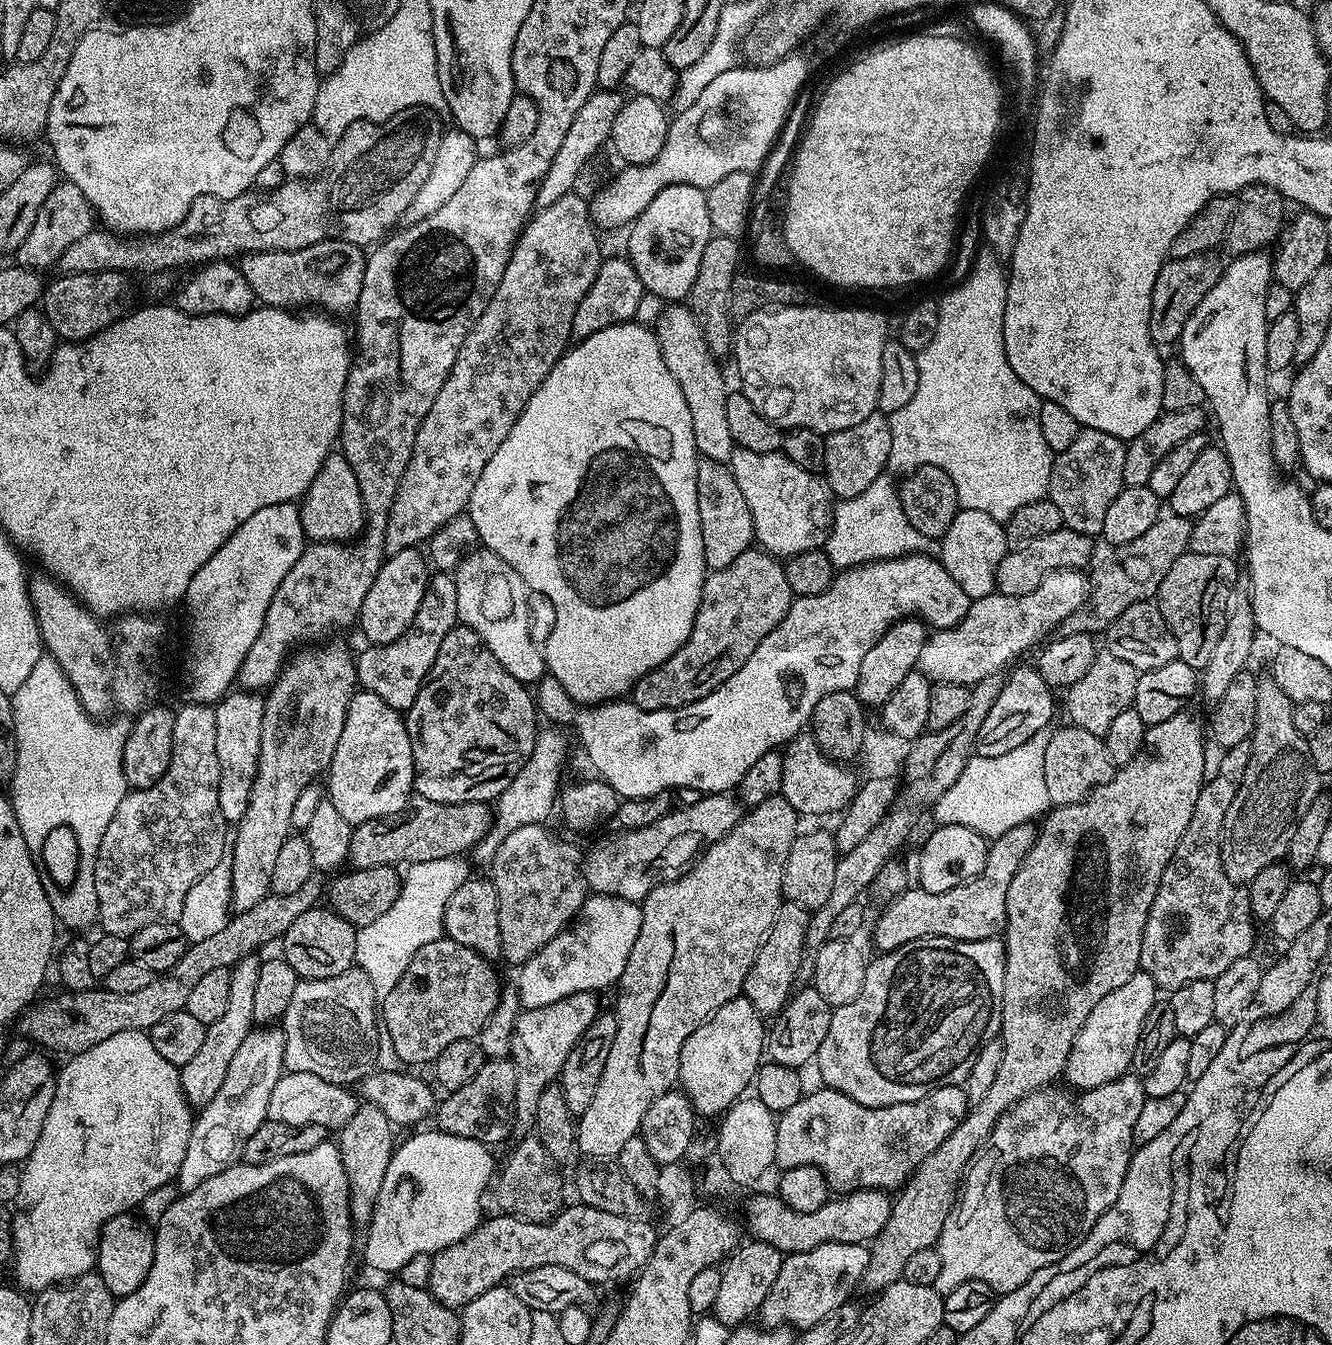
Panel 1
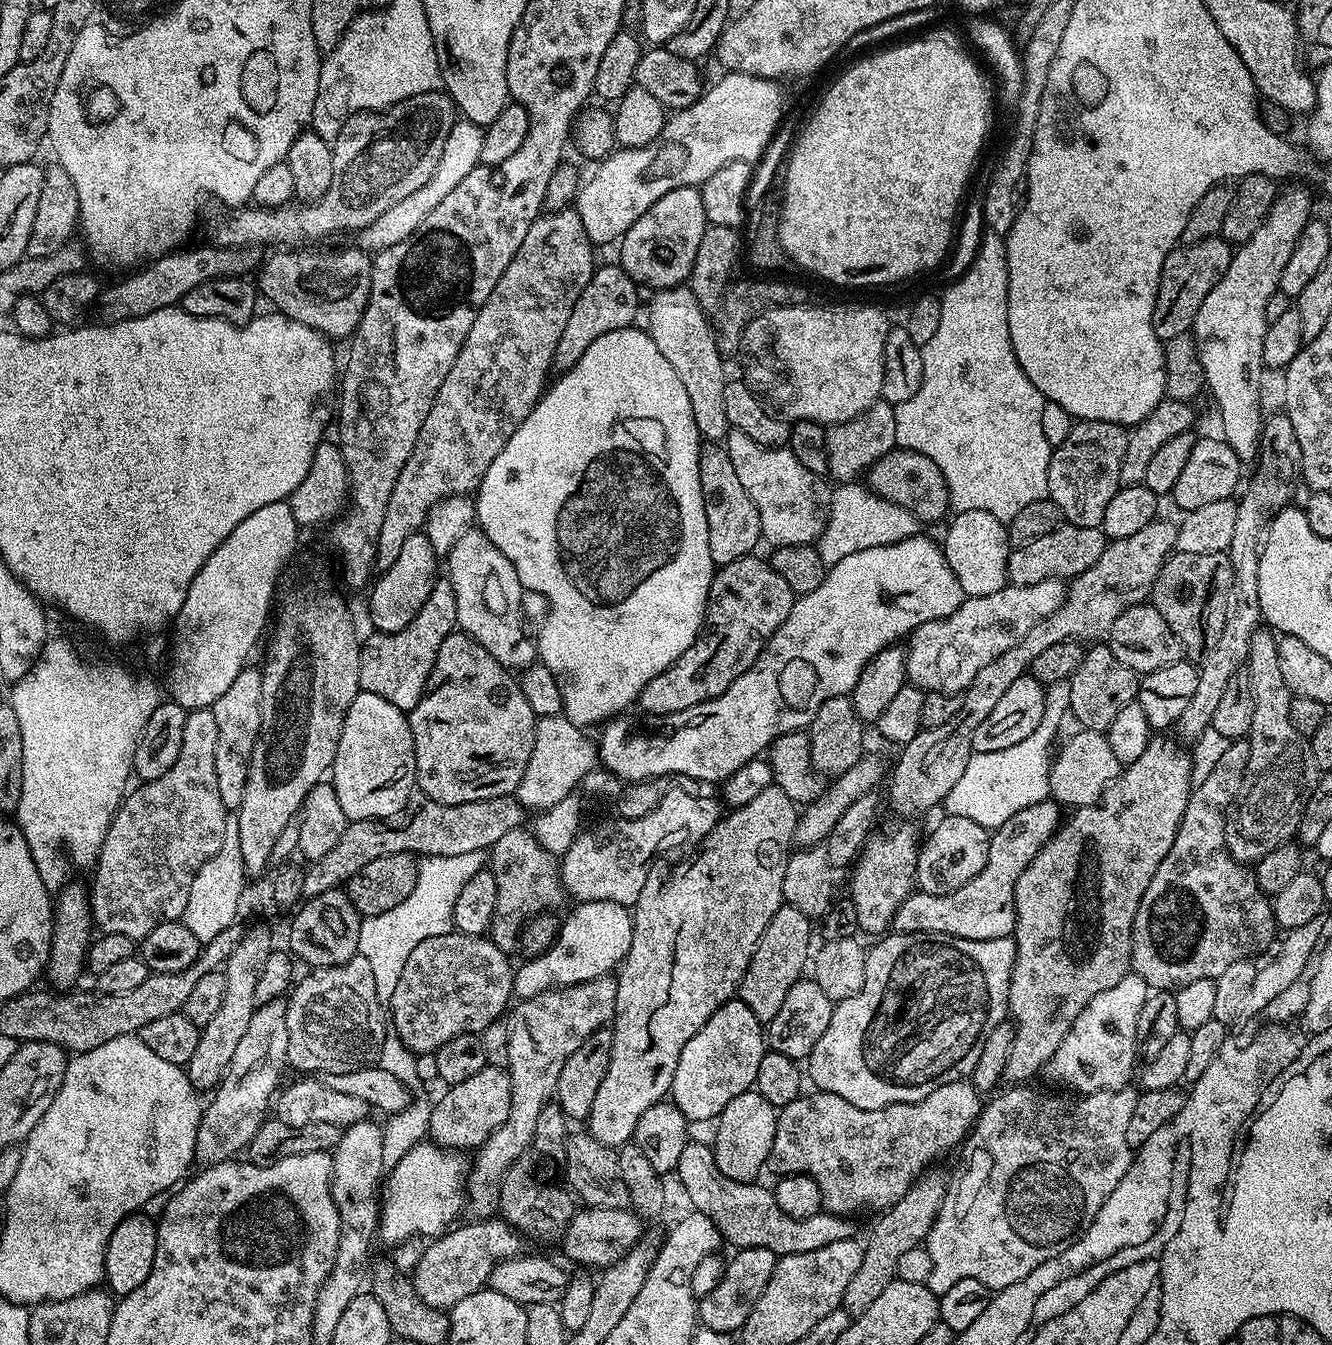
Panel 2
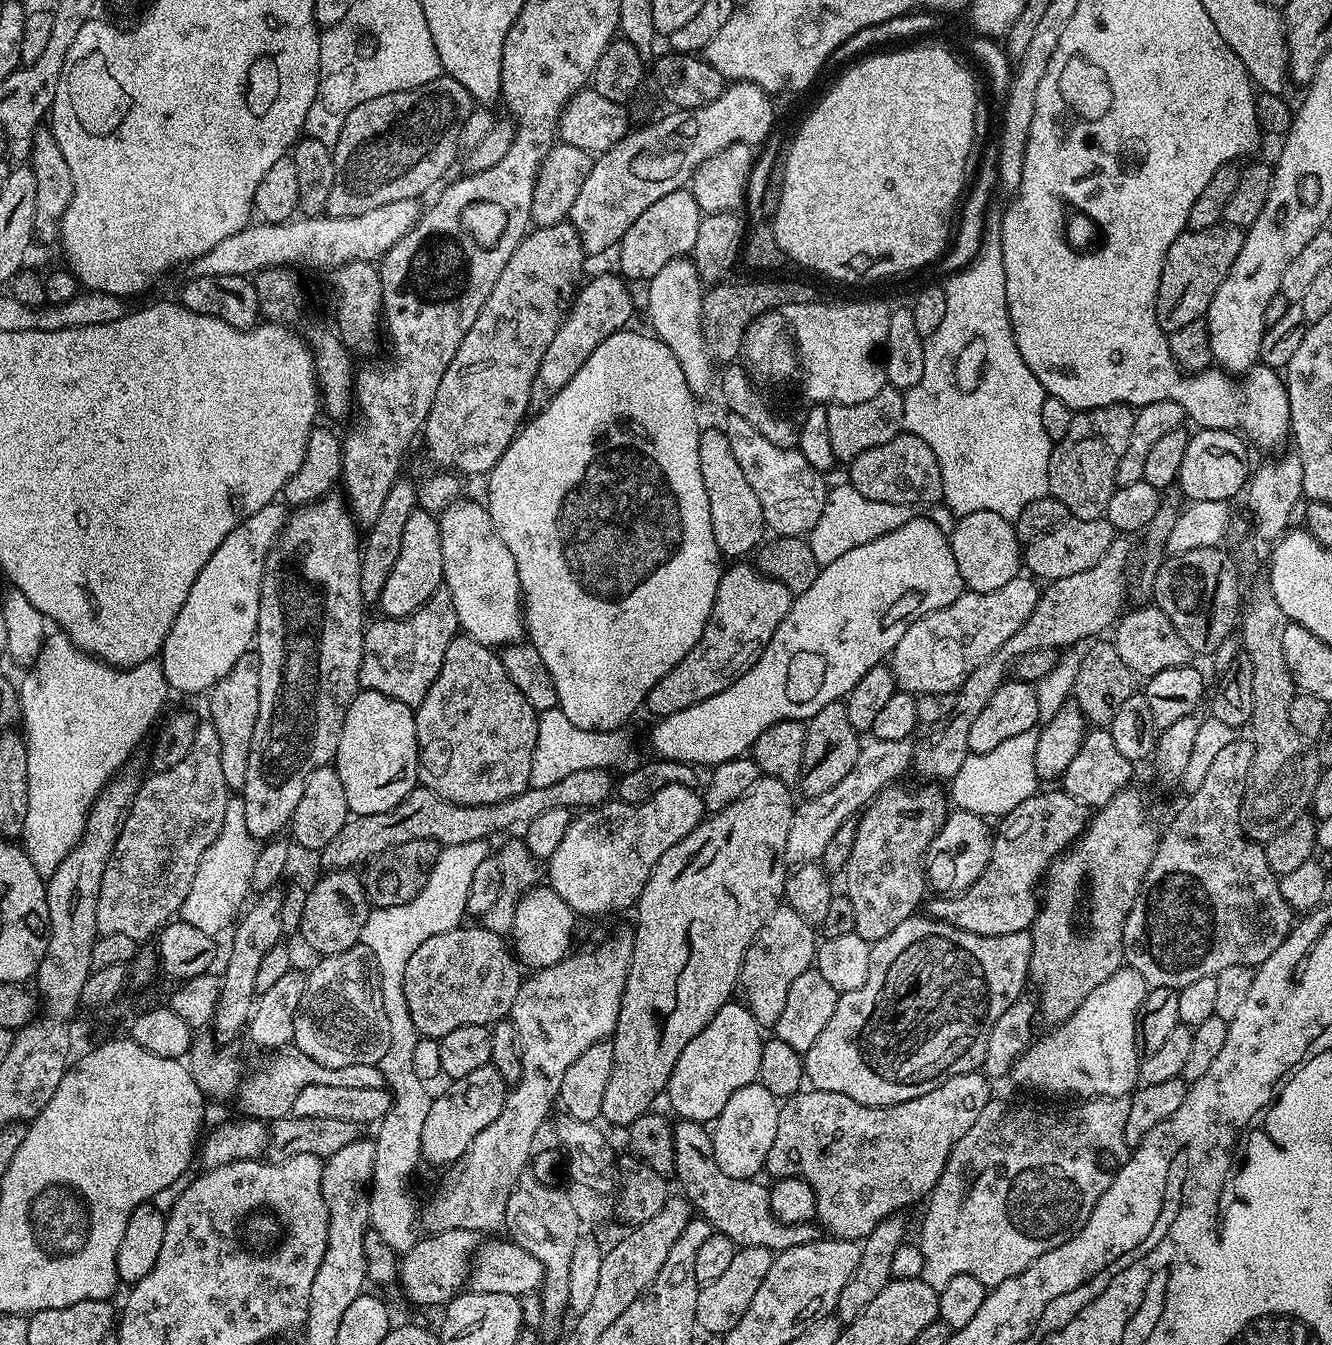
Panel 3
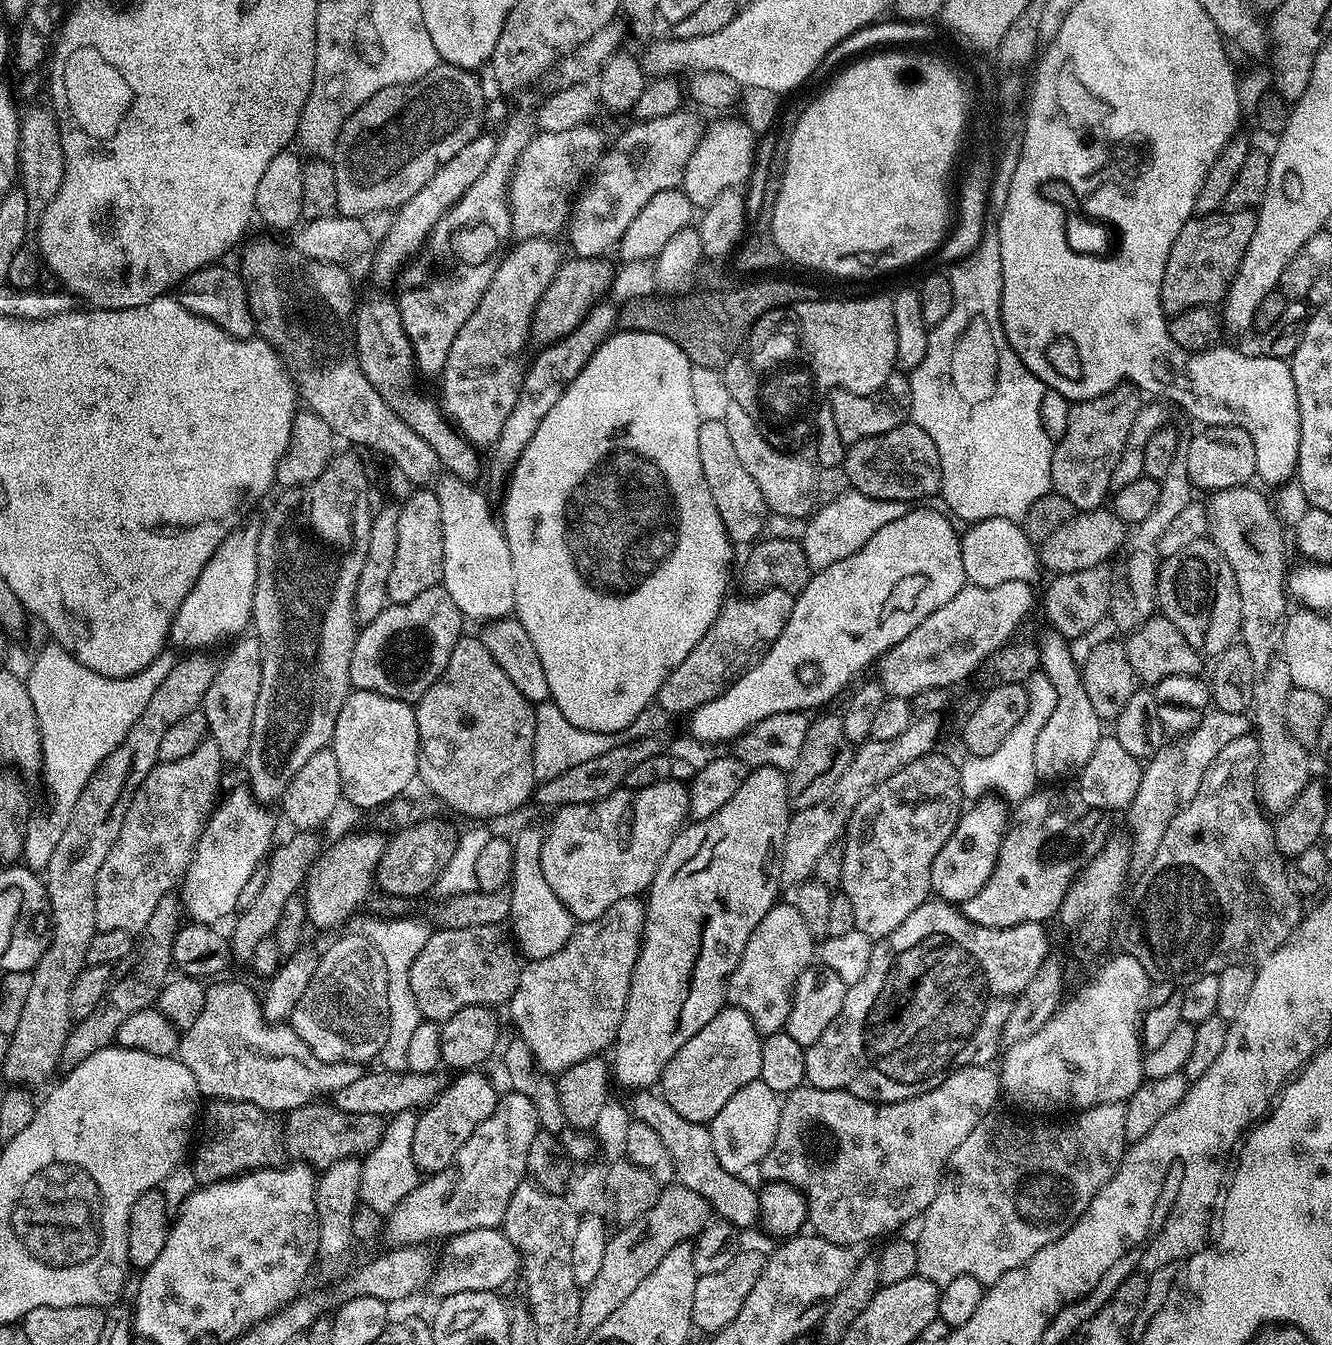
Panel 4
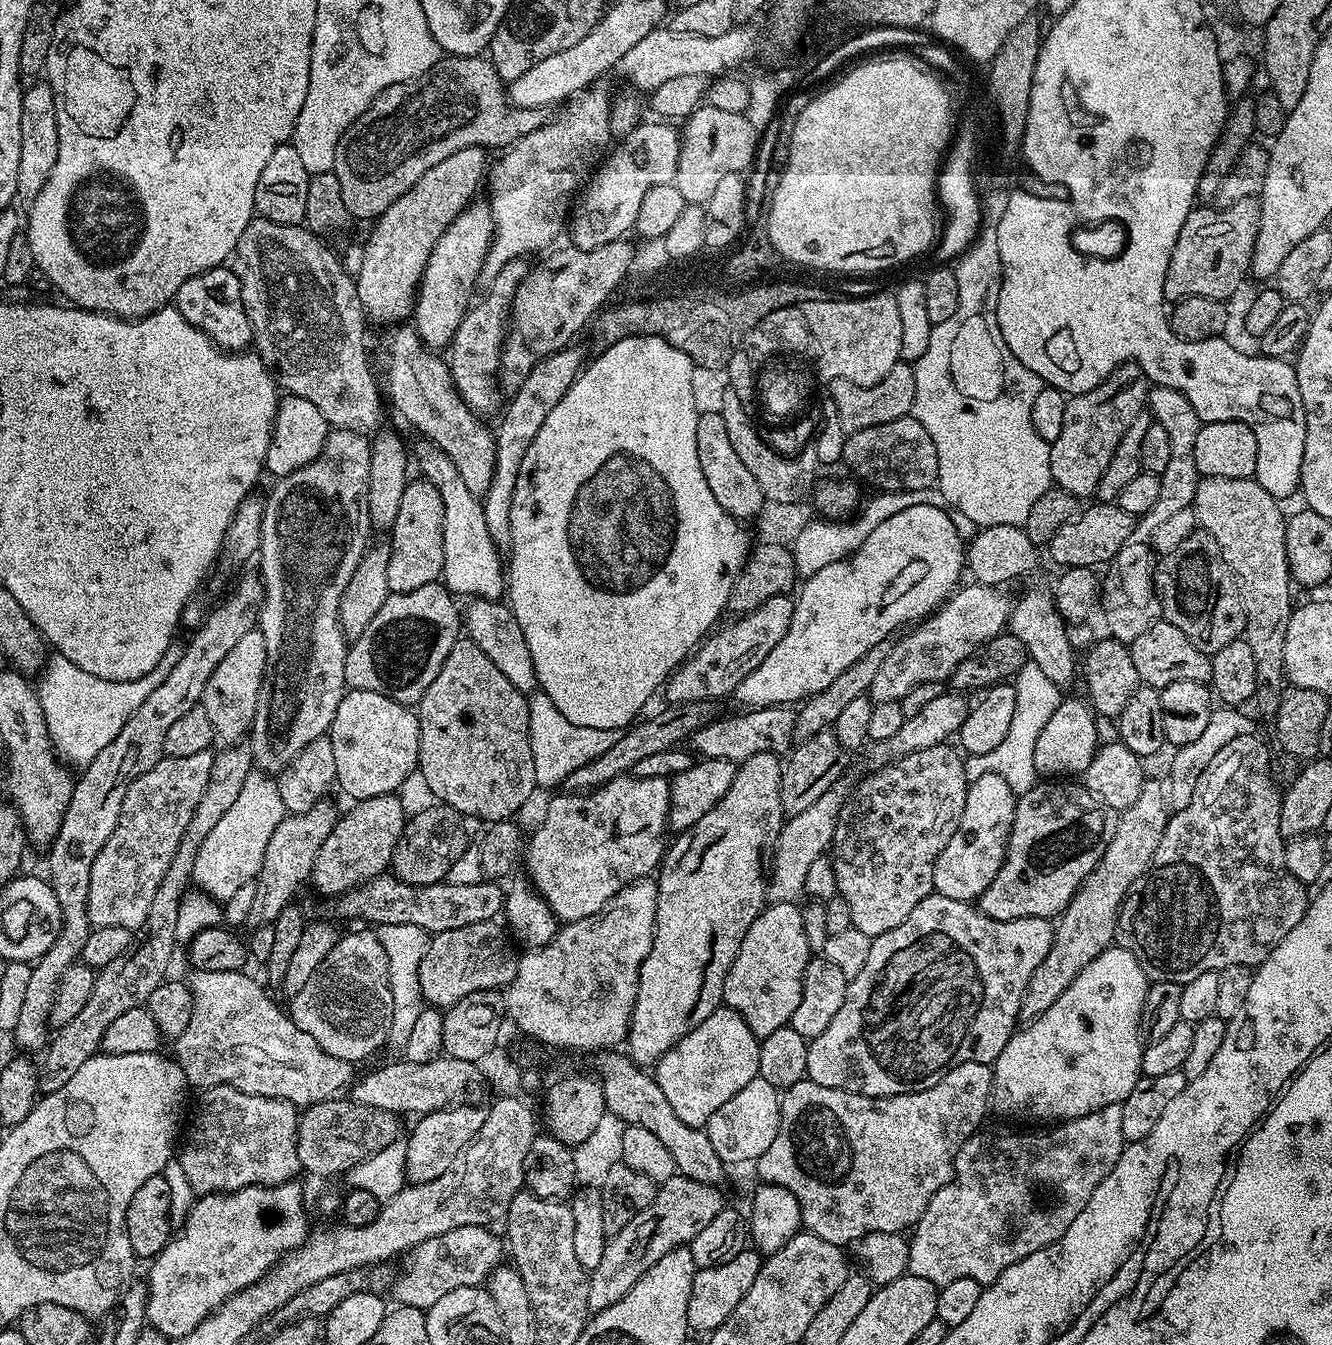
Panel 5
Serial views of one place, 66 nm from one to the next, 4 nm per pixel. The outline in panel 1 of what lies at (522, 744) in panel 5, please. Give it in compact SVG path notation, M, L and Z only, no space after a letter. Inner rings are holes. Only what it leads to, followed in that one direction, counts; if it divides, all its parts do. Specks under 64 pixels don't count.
M463 626L452 628L450 634L442 638L438 658L434 658L434 666L424 679L422 690L418 690L414 706L410 706L406 713L410 746L414 754L415 795L443 804L495 801L506 790L506 786L514 782L518 770L526 766L526 758L530 758L530 750L534 750L536 741L536 720L536 701L526 685L504 669L502 662L490 654L474 630Z

